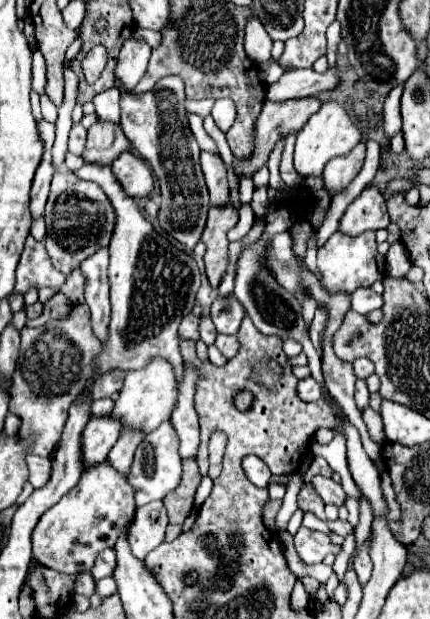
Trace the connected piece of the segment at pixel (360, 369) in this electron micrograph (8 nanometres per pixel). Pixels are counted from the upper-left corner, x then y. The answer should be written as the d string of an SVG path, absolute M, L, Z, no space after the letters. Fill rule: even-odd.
M365 357L355 359L355 361L353 361L353 367L355 367L355 375L357 375L357 377L363 377L363 379L373 373L373 363L371 363L369 359L365 359Z

